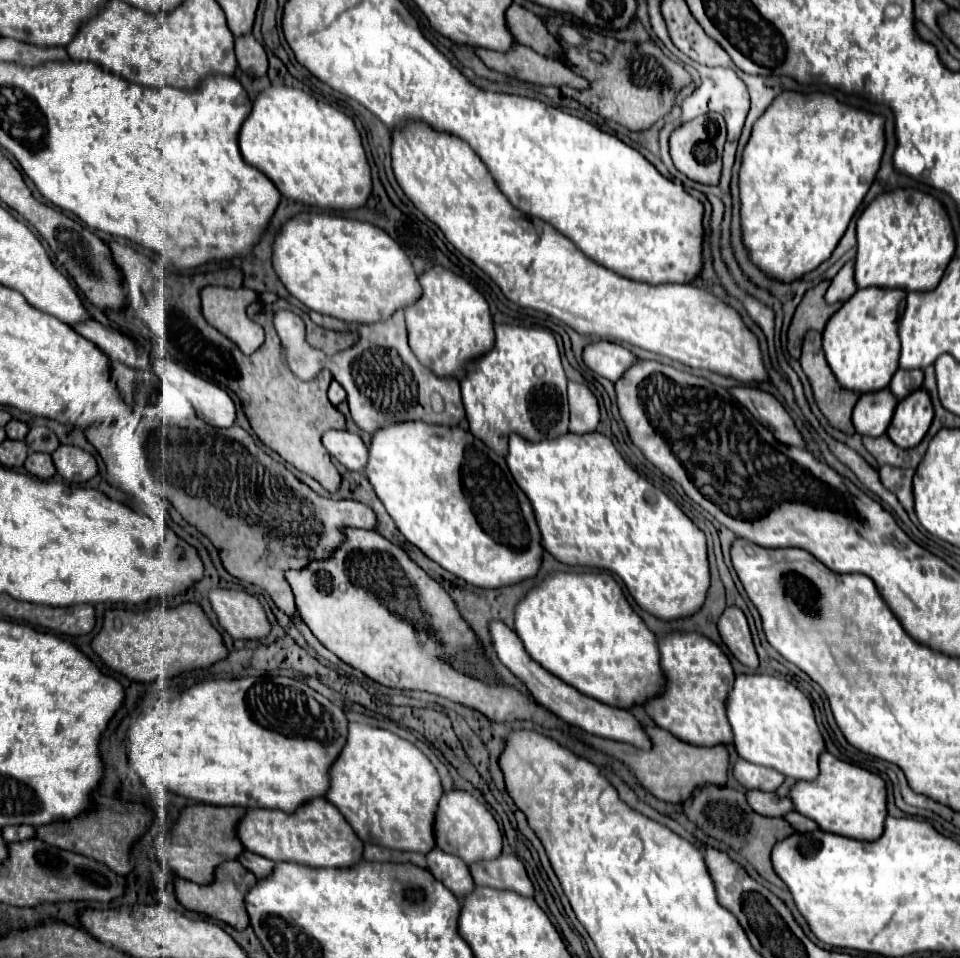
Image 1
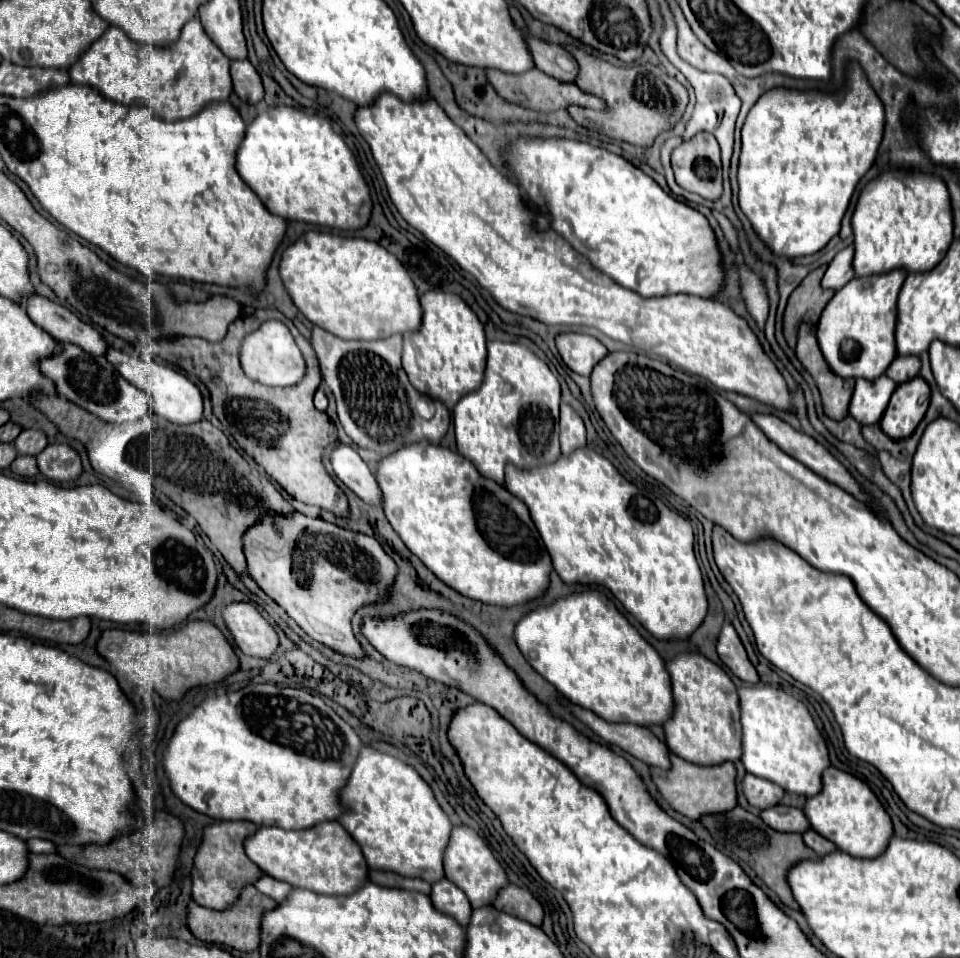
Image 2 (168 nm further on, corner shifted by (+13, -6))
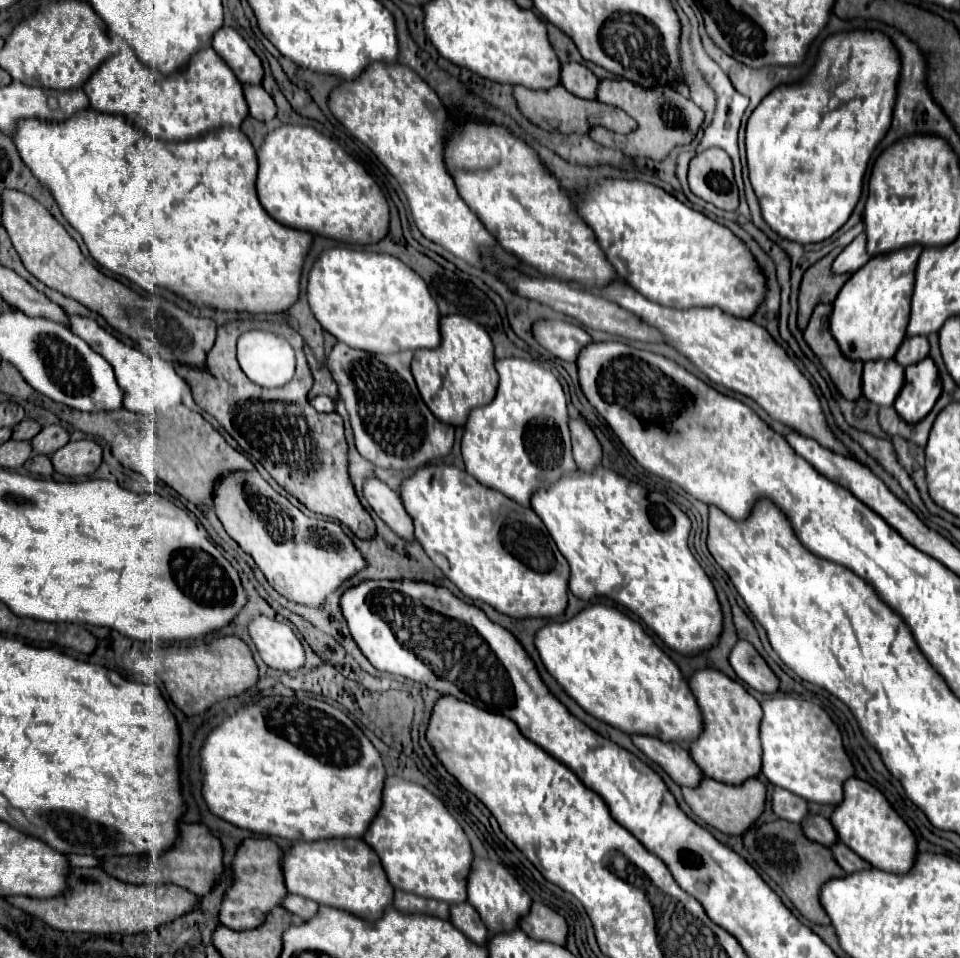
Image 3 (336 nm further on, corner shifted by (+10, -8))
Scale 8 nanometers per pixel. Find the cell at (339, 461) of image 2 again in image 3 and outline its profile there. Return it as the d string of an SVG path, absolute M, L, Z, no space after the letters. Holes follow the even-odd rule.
M370 478L370 480L366 480L364 496L366 496L368 504L374 508L374 512L392 528L394 534L398 534L406 542L414 540L412 518L404 510L404 504L394 490L390 490L384 482Z

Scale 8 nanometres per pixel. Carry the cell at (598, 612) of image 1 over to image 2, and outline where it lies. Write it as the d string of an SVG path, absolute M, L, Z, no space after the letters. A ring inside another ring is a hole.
M585 590L585 592L575 592L563 598L557 598L553 604L549 606L539 606L531 612L527 612L527 616L523 616L523 620L519 620L519 624L515 624L515 642L521 650L521 654L525 656L525 660L547 680L551 682L567 700L571 700L573 704L587 708L591 712L595 712L597 716L601 716L607 722L631 722L631 724L639 724L639 726L649 726L649 724L663 724L673 708L673 696L671 696L671 682L665 670L665 664L661 660L661 656L657 654L657 650L627 622L627 618L615 608L615 604L599 590Z

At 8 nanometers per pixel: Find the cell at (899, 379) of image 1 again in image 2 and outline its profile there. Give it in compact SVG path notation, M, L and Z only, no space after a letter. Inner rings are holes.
M897 356L885 374L895 384L905 384L907 380L913 380L919 374L919 368L921 368L921 362L917 356Z

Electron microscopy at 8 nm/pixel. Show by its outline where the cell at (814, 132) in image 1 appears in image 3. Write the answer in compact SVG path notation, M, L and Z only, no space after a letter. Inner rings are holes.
M850 30L828 36L810 76L796 84L776 86L752 112L746 126L746 154L762 216L782 238L810 244L830 238L850 218L860 194L868 160L890 128L898 86L898 50L878 30Z

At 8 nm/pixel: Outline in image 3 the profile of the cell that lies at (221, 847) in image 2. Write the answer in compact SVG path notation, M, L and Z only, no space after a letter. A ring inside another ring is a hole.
M270 838L244 840L244 844L238 848L234 858L236 884L228 892L220 910L220 922L224 926L232 930L254 930L254 926L262 926L262 918L266 918L266 914L274 906L282 906L282 898L286 898L288 894L288 890L284 890L282 858L284 858L284 850Z

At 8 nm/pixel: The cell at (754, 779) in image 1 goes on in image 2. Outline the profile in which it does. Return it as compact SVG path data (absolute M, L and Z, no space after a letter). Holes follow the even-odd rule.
M745 774L743 780L741 780L741 786L743 786L743 794L745 794L747 802L751 806L757 806L759 810L775 806L783 796L781 786L773 784L771 780L753 776L753 774Z

